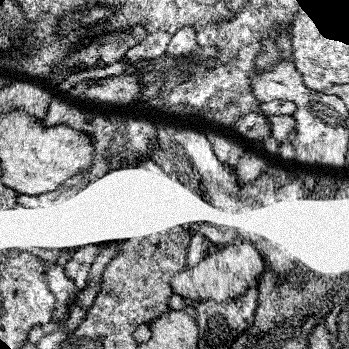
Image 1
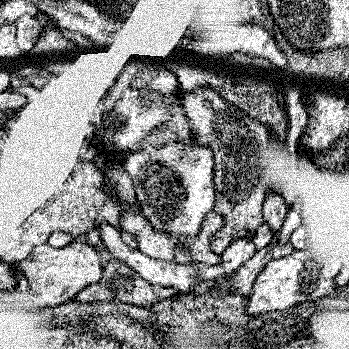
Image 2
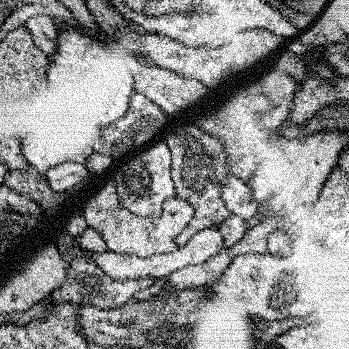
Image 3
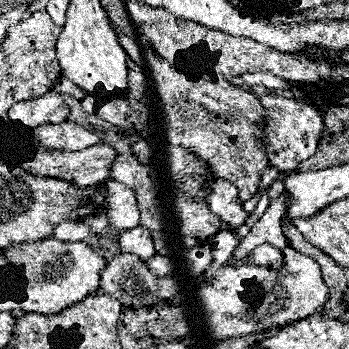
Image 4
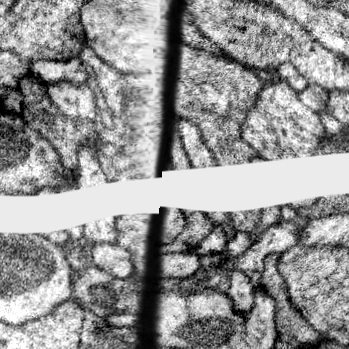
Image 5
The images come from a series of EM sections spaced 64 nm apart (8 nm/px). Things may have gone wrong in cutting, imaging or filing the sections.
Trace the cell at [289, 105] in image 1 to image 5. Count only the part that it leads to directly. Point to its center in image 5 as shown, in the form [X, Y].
[242, 291]

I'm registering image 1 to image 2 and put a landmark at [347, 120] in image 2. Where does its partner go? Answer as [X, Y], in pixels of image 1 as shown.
[247, 15]

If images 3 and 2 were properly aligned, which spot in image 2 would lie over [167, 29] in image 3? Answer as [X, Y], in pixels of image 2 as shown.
[113, 0]

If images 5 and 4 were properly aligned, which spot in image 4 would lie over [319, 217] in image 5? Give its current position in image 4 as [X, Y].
[319, 167]

